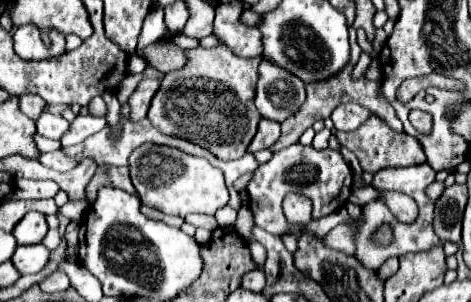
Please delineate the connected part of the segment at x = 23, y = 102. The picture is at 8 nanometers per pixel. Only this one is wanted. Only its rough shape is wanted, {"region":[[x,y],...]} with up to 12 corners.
{"region":[[35,94],[19,97],[23,113],[37,120],[47,104]]}

